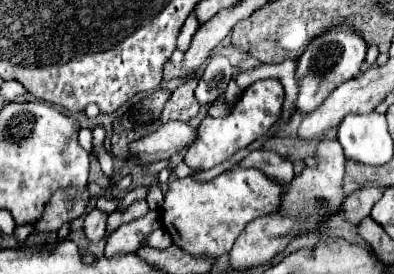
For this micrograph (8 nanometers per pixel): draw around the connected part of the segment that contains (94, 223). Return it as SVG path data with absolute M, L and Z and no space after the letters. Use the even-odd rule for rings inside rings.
M92 210L90 214L86 214L86 220L84 220L84 232L86 232L86 238L90 244L96 244L100 242L104 236L106 236L106 216L104 212L100 210Z

